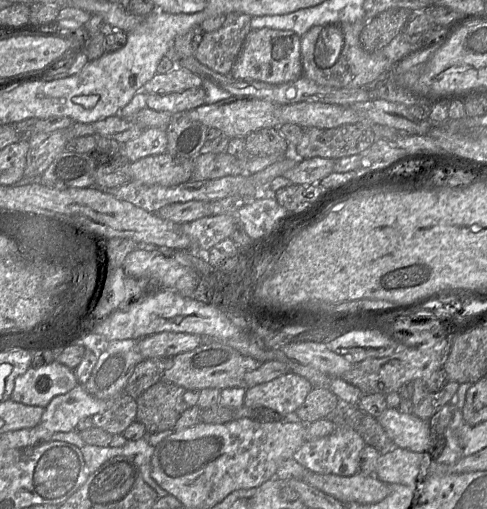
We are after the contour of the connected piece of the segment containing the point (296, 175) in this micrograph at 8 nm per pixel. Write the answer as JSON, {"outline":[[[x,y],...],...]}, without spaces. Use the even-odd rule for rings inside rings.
{"outline":[[[331,158],[300,159],[283,176],[290,180],[292,184],[319,184],[323,178],[333,173],[334,163],[335,160]]]}

